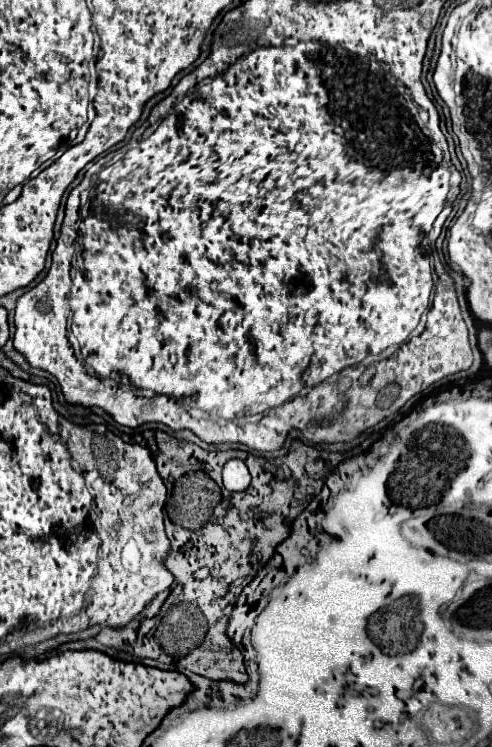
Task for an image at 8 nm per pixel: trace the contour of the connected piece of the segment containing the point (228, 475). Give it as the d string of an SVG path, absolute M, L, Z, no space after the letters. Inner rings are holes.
M233 458L223 466L223 484L231 492L241 492L249 486L251 476L247 464L241 458Z

